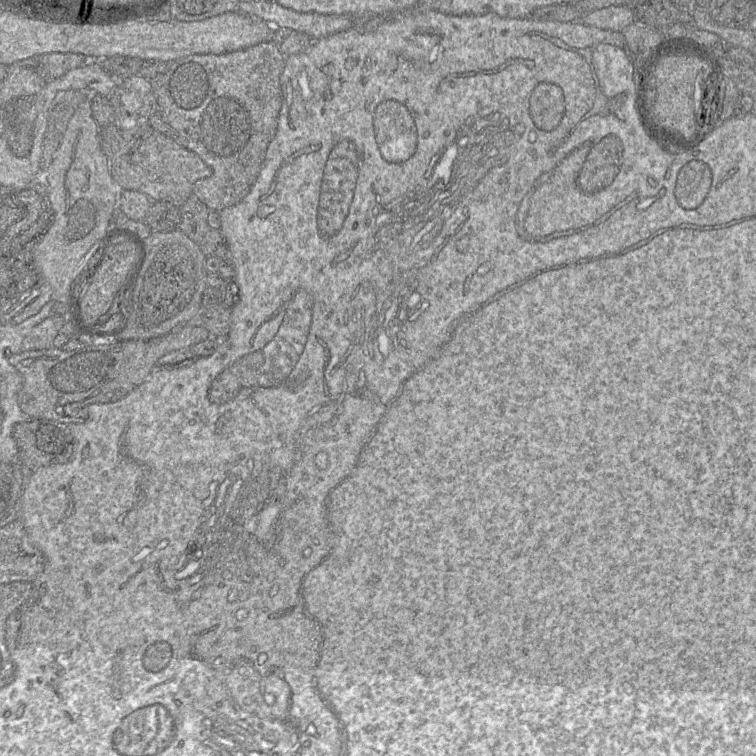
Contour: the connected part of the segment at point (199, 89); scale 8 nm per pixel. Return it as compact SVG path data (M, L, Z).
M276 41L264 42L255 46L227 52L223 54L194 54L177 59L167 66L167 71L152 79L152 92L158 102L158 114L175 131L175 141L184 148L196 153L211 169L212 174L207 178L198 180L193 187L193 193L213 211L221 211L240 202L250 191L262 166L267 148L272 141L278 123L282 106L282 90L280 78L284 69L286 57L283 55Z

